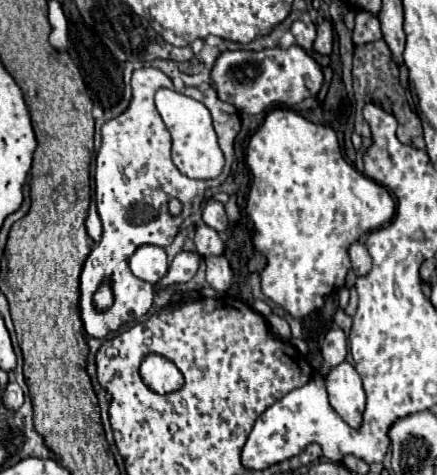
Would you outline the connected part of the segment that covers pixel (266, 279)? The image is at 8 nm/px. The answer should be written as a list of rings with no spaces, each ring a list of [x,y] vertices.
[[[275,109],[271,111],[265,121],[261,123],[261,127],[255,131],[255,135],[251,137],[249,145],[247,145],[247,159],[249,159],[249,169],[251,169],[251,175],[253,175],[253,181],[251,181],[251,191],[247,195],[247,217],[251,219],[251,223],[255,225],[255,237],[253,237],[253,243],[257,247],[257,251],[261,251],[265,257],[267,257],[267,267],[263,269],[261,273],[261,287],[263,287],[263,293],[265,297],[269,297],[273,303],[279,305],[279,313],[291,313],[295,319],[303,319],[305,315],[309,315],[311,311],[319,309],[323,303],[325,303],[325,297],[337,289],[341,289],[345,285],[345,275],[351,267],[351,261],[349,261],[349,245],[359,241],[361,233],[369,233],[373,229],[379,229],[383,225],[387,225],[395,213],[395,203],[393,203],[393,197],[389,195],[389,191],[381,185],[377,185],[375,181],[367,179],[365,175],[361,175],[359,171],[355,171],[341,155],[341,149],[339,149],[339,143],[337,143],[337,135],[331,127],[321,127],[321,125],[315,125],[311,121],[301,115],[300,113],[291,109]]]

